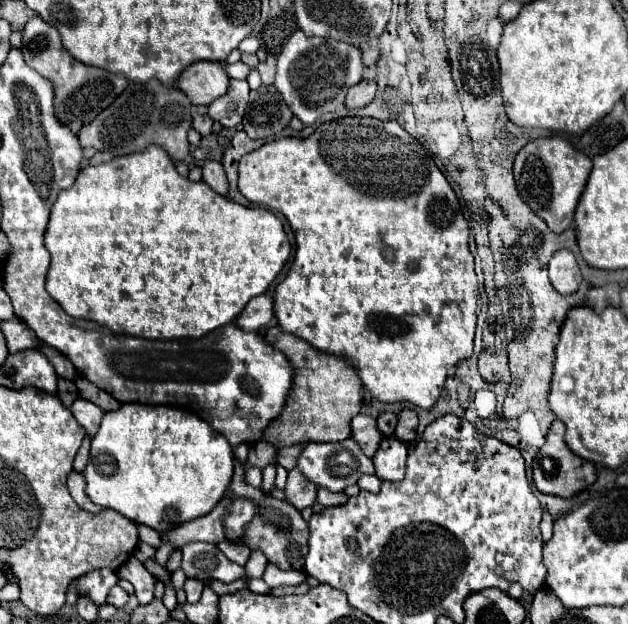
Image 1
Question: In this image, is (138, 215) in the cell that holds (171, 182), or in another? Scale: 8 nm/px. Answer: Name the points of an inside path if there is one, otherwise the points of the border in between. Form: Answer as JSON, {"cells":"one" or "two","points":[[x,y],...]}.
{"cells":"one","points":[[162,176]]}

